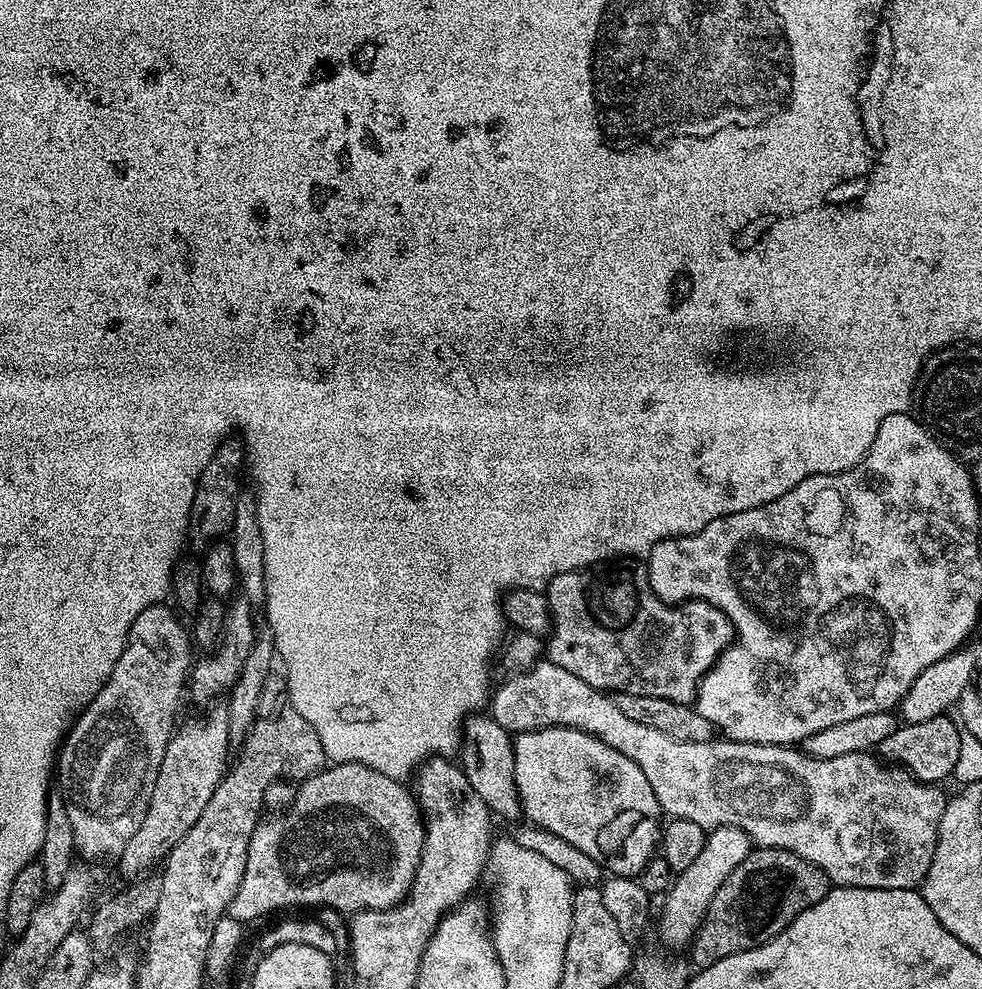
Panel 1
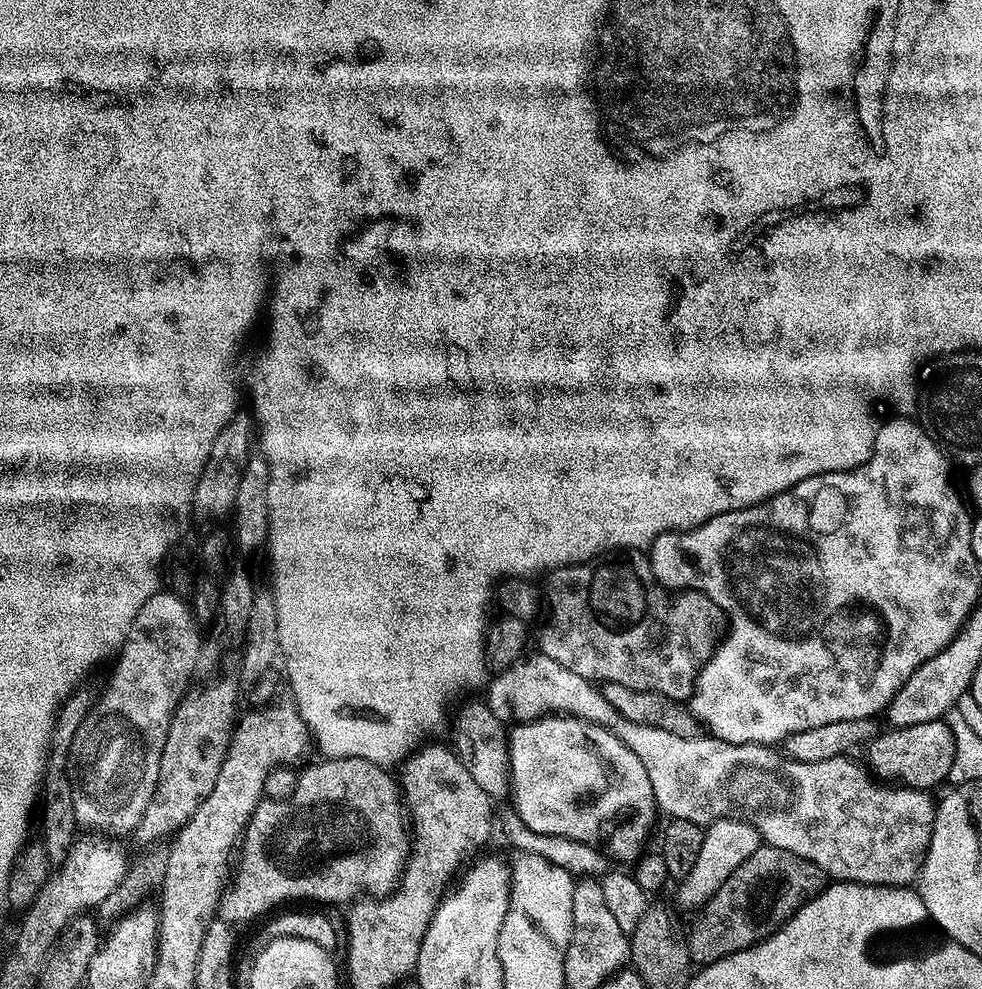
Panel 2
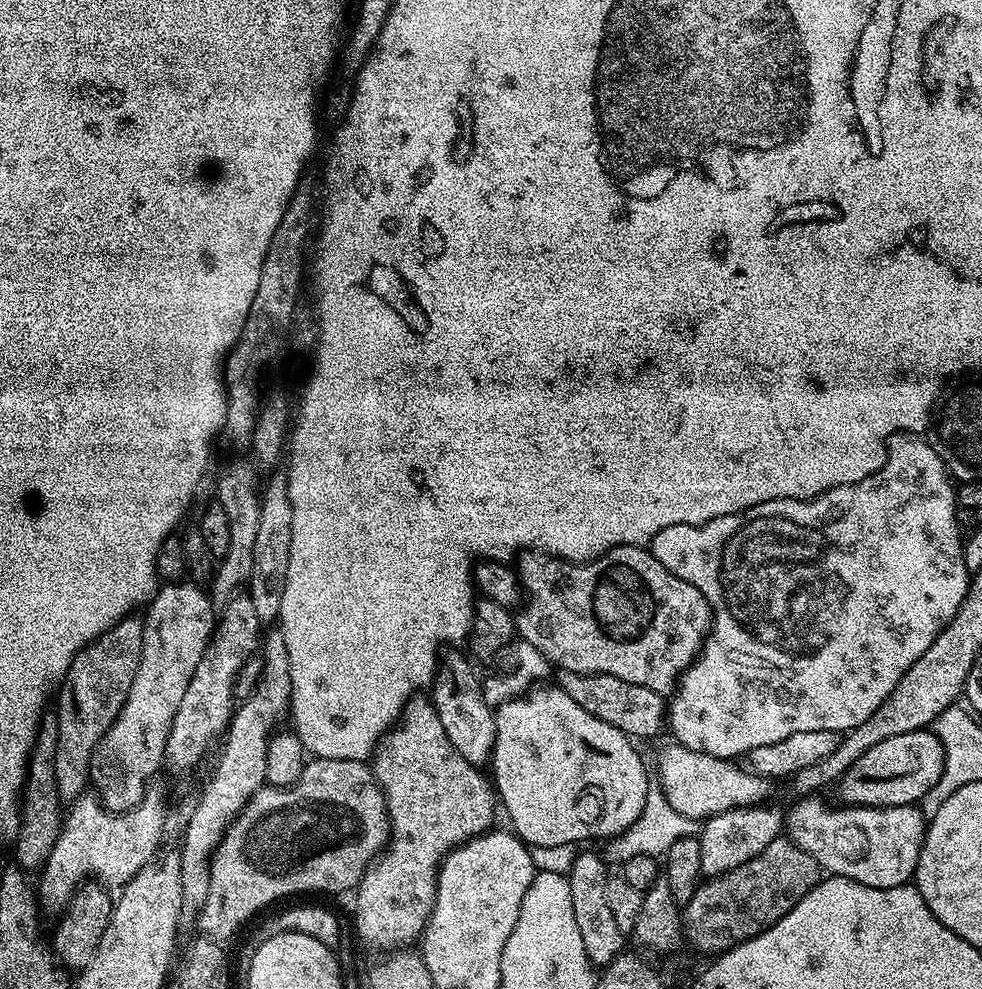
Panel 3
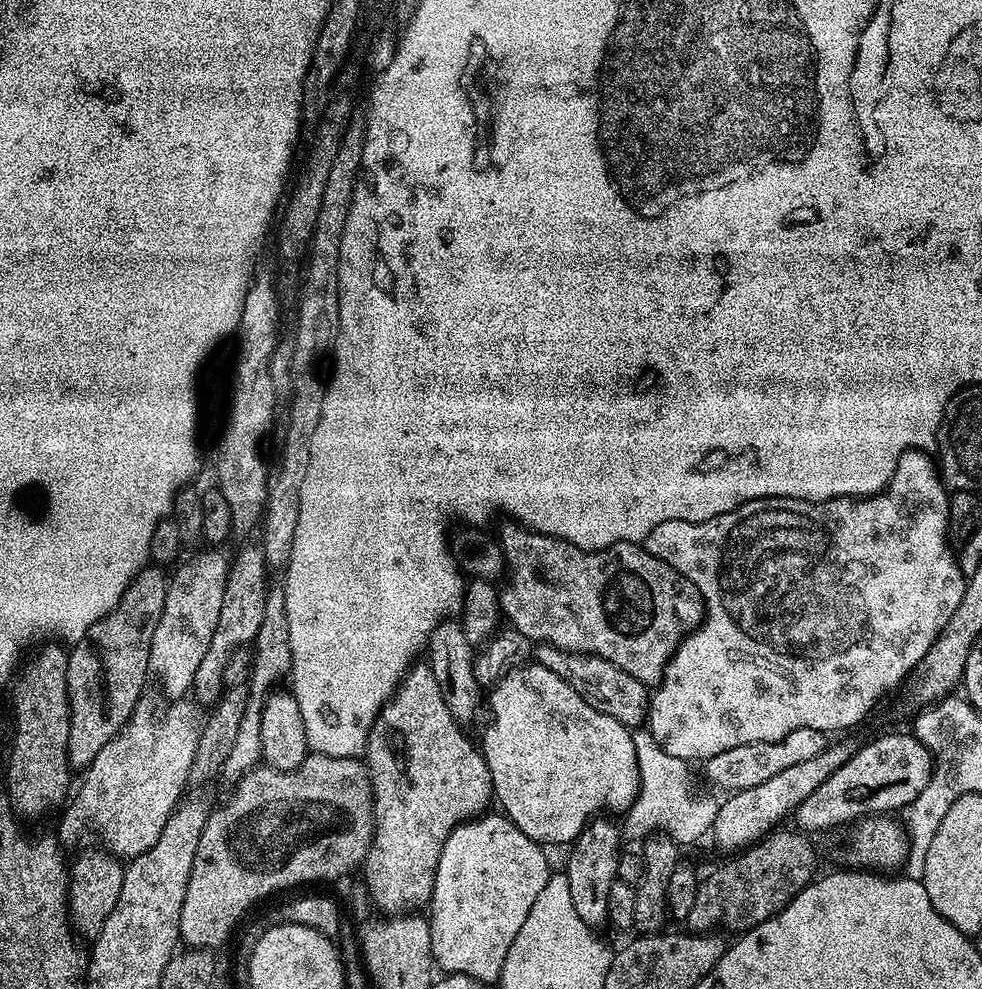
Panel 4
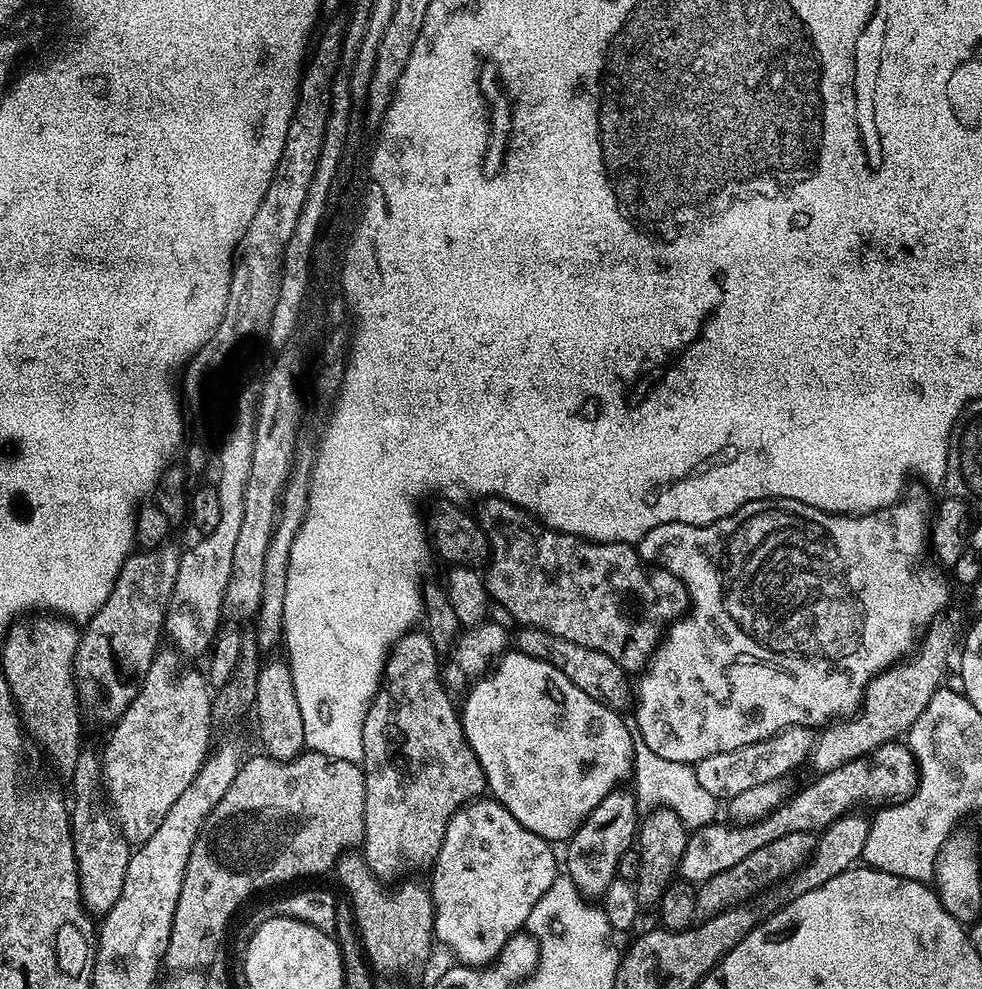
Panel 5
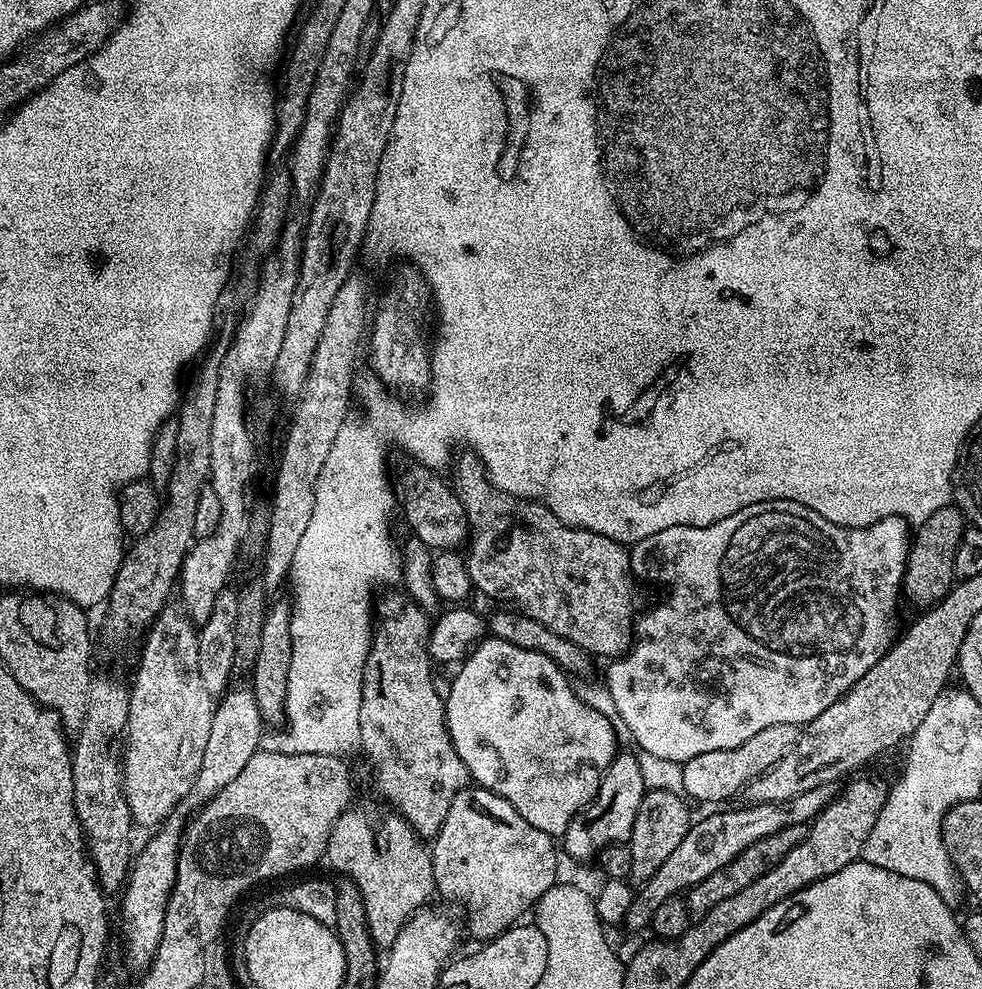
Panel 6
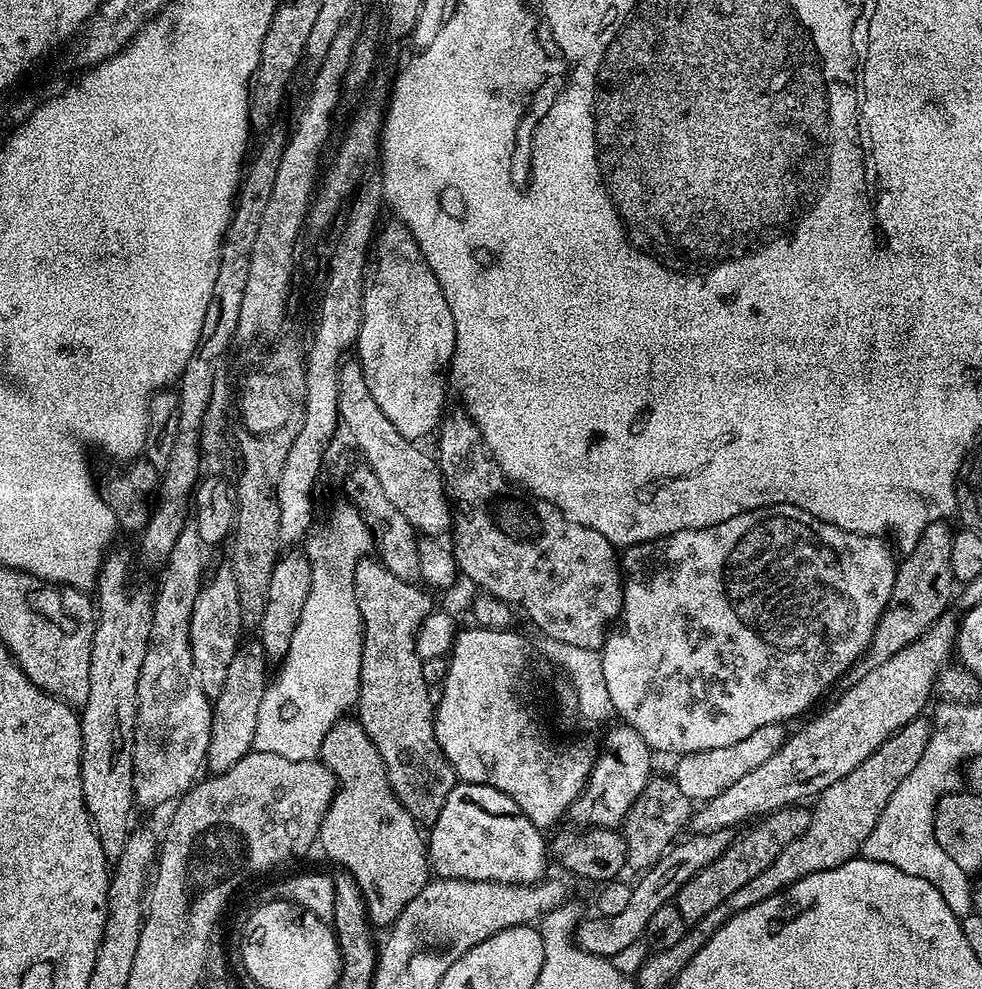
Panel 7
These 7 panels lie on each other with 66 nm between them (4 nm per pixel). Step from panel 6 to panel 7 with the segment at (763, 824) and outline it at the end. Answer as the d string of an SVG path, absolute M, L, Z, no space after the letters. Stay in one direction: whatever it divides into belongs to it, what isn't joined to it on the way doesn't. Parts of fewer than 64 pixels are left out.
M723 828L718 832L697 833L690 838L692 839L687 840L686 838L673 844L656 865L637 879L640 881L632 884L630 903L626 905L626 910L622 910L622 914L597 915L596 920L581 919L577 923L574 940L580 945L583 952L611 958L626 946L633 945L634 942L642 939L650 917L654 915L654 910L675 901L681 886L690 882L690 878L694 874L698 874L698 870L710 866L710 862L714 862L714 858L721 856L732 844L734 836L729 829Z

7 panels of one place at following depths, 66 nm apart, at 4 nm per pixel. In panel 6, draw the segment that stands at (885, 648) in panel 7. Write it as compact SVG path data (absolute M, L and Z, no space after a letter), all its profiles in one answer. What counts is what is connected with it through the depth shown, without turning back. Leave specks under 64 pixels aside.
M950 503L942 506L942 510L934 510L934 514L930 514L930 518L926 518L926 522L922 522L915 529L908 545L902 596L905 601L909 600L916 610L931 608L951 590L957 579L954 554L958 554L958 542L962 542L965 527L964 513L955 503Z

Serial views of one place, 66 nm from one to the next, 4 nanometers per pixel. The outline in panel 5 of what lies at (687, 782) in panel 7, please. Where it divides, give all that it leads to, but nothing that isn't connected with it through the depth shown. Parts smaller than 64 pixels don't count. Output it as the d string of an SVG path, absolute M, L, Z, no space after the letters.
M790 726L762 742L750 742L746 746L738 746L738 750L710 754L710 758L702 758L694 765L698 783L718 801L730 801L742 794L742 790L750 790L750 786L787 777L787 772L809 759L816 737L817 733L811 728Z

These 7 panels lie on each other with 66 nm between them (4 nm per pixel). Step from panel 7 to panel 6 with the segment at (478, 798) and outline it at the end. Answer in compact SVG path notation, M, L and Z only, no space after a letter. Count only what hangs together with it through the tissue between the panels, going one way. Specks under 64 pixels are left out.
M469 786L463 788L462 791L454 798L454 802L450 802L450 810L446 814L446 822L442 822L442 826L438 830L438 834L431 841L430 851L432 854L432 869L434 870L434 882L436 883L435 891L440 892L448 900L457 900L460 904L465 904L469 908L468 912L468 932L476 939L476 942L487 942L493 940L496 936L501 936L507 928L512 927L521 919L520 916L524 911L531 909L537 900L542 898L542 894L546 890L550 890L553 884L557 883L556 876L556 852L558 856L558 848L554 845L553 837L547 836L542 830L538 830L534 826L530 826L530 822L526 822L522 818L522 814L518 814L518 810L514 810L514 806L510 806L510 802L506 802L506 798L502 798L498 794L494 794L490 790L479 786Z

